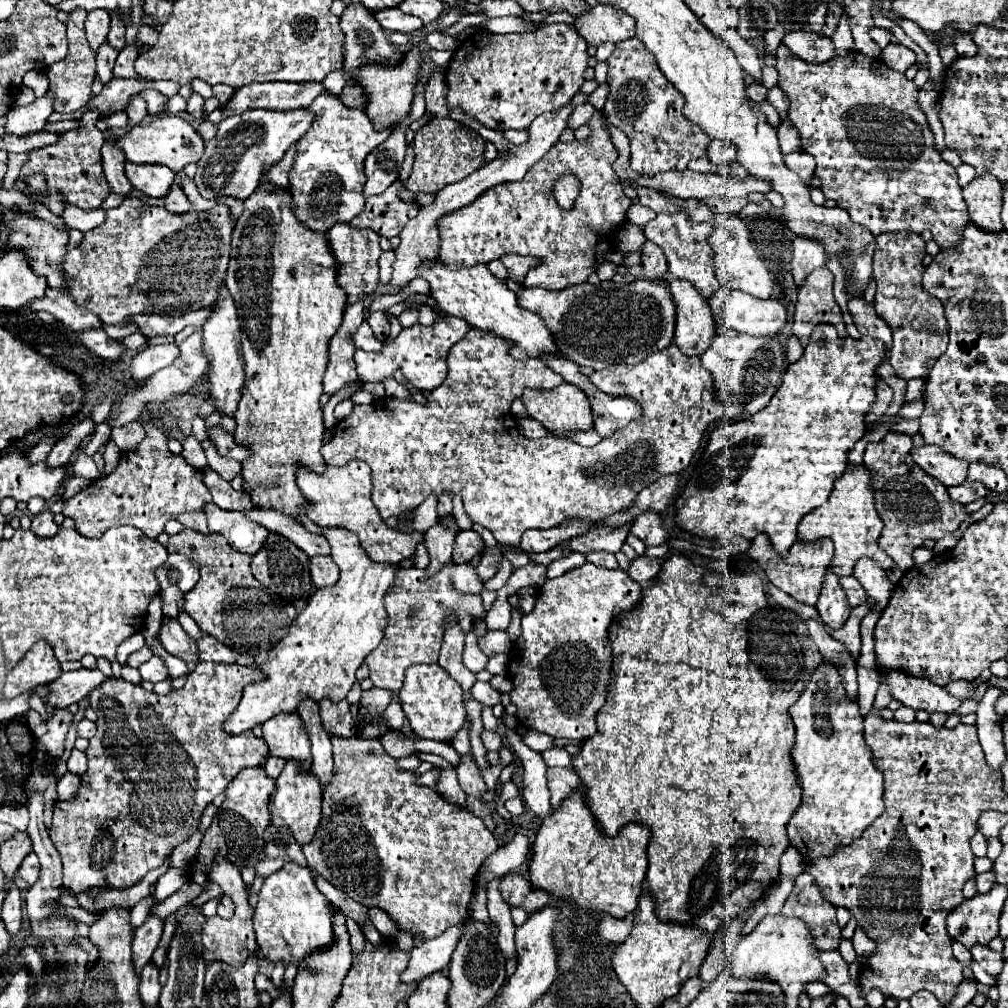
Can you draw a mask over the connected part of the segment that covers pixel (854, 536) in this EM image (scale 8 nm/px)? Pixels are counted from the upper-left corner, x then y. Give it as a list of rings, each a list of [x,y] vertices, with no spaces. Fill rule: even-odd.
[[[865,465],[849,467],[845,471],[845,477],[839,477],[833,485],[833,493],[829,495],[829,501],[813,511],[809,511],[797,529],[797,539],[801,541],[815,541],[821,537],[831,537],[835,543],[835,559],[833,559],[833,571],[837,575],[851,575],[853,565],[859,557],[871,557],[877,561],[889,575],[893,583],[897,583],[903,577],[903,571],[895,567],[895,563],[879,551],[877,539],[883,529],[883,521],[875,509],[875,485],[873,485],[873,473],[865,469]]]

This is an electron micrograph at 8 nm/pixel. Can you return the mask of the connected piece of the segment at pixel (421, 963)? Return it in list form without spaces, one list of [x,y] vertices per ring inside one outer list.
[[[467,917],[463,923],[457,923],[457,925],[449,927],[441,937],[435,937],[433,941],[425,941],[421,947],[415,947],[411,951],[409,967],[405,969],[401,979],[405,983],[421,981],[421,979],[425,979],[427,975],[431,975],[435,971],[447,971],[453,949],[457,947],[457,941],[459,941],[459,937],[465,931],[465,925],[469,921],[471,919]]]

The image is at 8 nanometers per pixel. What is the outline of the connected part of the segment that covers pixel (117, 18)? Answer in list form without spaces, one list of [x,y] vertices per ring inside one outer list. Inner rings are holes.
[[[111,11],[111,31],[109,31],[109,43],[115,49],[123,49],[125,47],[125,23],[123,23],[123,13]]]

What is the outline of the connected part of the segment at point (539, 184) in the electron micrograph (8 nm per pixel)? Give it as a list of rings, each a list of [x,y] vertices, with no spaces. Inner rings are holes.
[[[601,111],[593,115],[589,121],[589,127],[593,129],[591,135],[585,141],[569,141],[561,143],[557,141],[543,159],[539,159],[521,181],[497,185],[491,191],[487,189],[477,201],[473,201],[467,207],[461,207],[439,221],[439,233],[441,233],[441,251],[439,257],[451,265],[451,267],[469,267],[477,263],[489,263],[493,259],[499,259],[505,253],[517,253],[517,255],[531,255],[539,261],[527,275],[525,275],[525,287],[543,287],[543,289],[565,289],[573,283],[583,283],[591,273],[597,271],[599,265],[607,263],[607,255],[615,251],[617,247],[617,233],[627,221],[627,209],[631,207],[631,199],[623,193],[621,179],[613,171],[613,161],[617,159],[617,149],[607,133],[607,129],[601,123]],[[563,175],[573,175],[579,179],[581,189],[579,197],[575,199],[571,209],[559,207],[555,199],[555,183]]]

